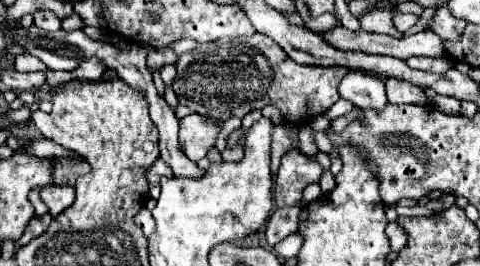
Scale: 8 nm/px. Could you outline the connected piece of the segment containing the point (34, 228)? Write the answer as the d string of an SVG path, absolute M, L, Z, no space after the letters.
M50 213L42 215L42 217L34 215L34 219L28 223L28 227L26 227L24 235L18 239L18 245L26 245L30 239L34 239L34 237L40 237L40 235L42 235L42 233L48 229L50 221L52 221L52 215L50 215Z

